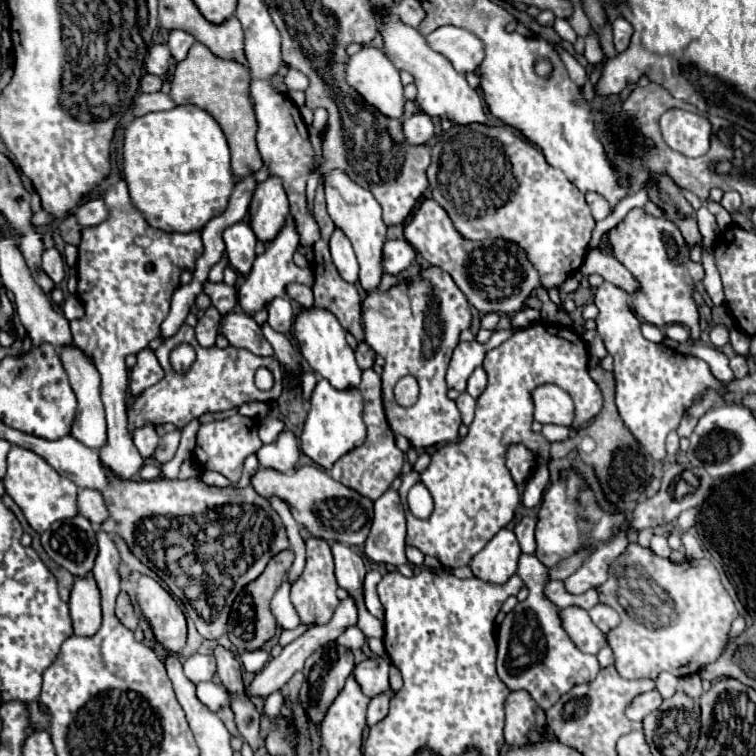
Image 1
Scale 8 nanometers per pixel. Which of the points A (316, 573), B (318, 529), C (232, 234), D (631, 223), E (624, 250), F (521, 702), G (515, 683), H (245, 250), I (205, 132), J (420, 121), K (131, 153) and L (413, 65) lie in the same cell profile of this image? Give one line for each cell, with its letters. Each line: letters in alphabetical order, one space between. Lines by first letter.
A
B
C H
D E
F
G
I K
J
L

